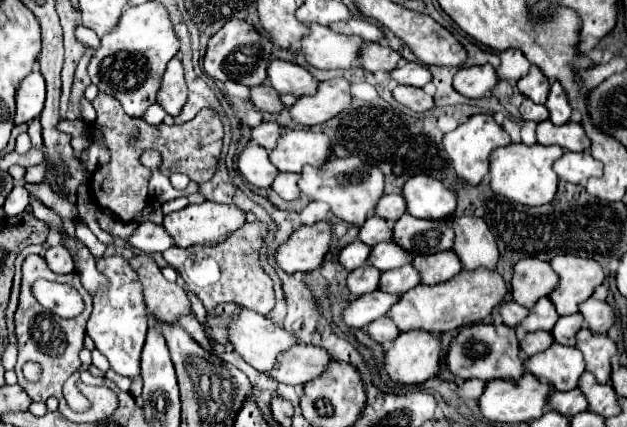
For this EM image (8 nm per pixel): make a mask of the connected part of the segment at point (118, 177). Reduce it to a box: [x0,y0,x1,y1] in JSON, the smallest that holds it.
[91,94,223,222]

